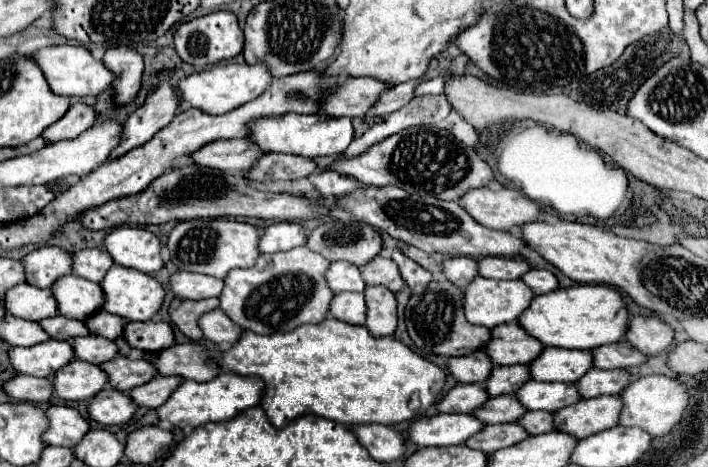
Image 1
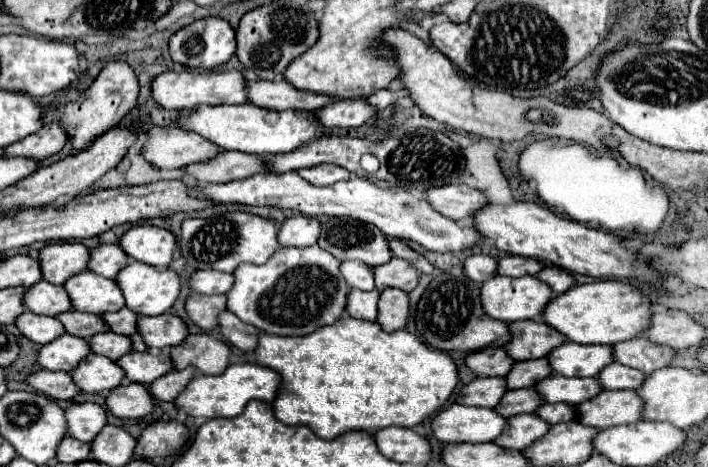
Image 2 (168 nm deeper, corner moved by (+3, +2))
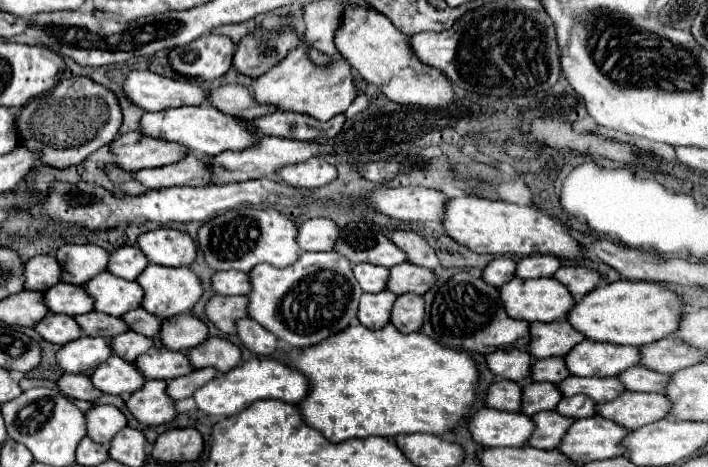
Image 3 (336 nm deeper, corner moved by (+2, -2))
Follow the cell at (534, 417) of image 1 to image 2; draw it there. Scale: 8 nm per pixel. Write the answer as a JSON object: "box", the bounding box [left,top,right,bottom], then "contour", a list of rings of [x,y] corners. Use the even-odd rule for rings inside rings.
{"box":[537,402,575,424],"contour":[[[557,402],[557,404],[541,404],[539,410],[537,410],[537,416],[541,416],[545,422],[551,422],[551,424],[559,424],[559,422],[569,422],[575,418],[575,406],[571,404],[565,404],[565,402]]]}

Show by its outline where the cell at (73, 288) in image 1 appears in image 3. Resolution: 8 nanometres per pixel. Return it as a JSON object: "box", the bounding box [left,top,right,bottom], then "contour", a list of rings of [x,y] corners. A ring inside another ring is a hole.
{"box":[82,272,144,316],"contour":[[[108,272],[96,274],[82,286],[94,298],[94,310],[110,316],[122,316],[132,308],[138,308],[144,292],[138,282],[116,278]]]}

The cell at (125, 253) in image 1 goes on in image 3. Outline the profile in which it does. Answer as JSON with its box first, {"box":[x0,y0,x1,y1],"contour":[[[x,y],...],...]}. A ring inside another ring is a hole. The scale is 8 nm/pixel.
{"box":[138,228,196,266],"contour":[[[158,228],[138,236],[138,248],[152,264],[160,266],[190,266],[196,258],[194,240],[172,228]]]}

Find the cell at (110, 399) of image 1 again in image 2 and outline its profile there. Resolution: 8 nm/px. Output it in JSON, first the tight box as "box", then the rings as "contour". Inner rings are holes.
{"box":[107,382,155,418],"contour":[[[125,382],[111,390],[111,394],[107,396],[107,406],[119,418],[143,418],[153,412],[155,400],[147,386]]]}

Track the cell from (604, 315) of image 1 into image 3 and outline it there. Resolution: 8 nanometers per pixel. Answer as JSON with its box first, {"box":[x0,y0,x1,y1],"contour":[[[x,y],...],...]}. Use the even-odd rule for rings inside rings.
{"box":[568,280,682,346],"contour":[[[618,280],[596,286],[568,312],[568,322],[588,340],[626,346],[642,346],[670,336],[680,318],[682,300],[656,282]]]}

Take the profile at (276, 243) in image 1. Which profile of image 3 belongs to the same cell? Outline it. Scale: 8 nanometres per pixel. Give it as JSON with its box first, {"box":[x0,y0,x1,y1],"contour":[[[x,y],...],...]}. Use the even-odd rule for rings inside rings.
{"box":[296,218,338,252],"contour":[[[312,218],[306,220],[302,226],[298,226],[296,242],[300,250],[324,252],[324,250],[332,250],[332,242],[336,240],[336,234],[338,234],[338,226],[332,220]]]}

